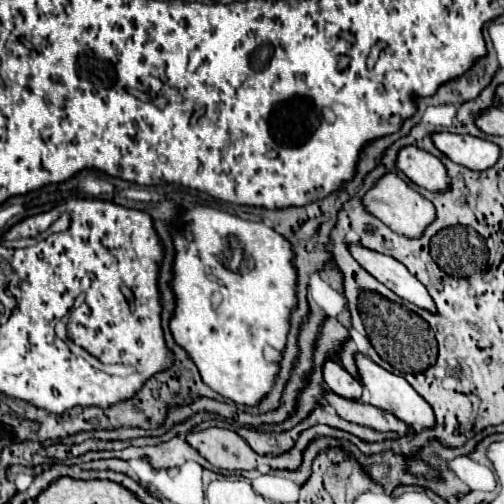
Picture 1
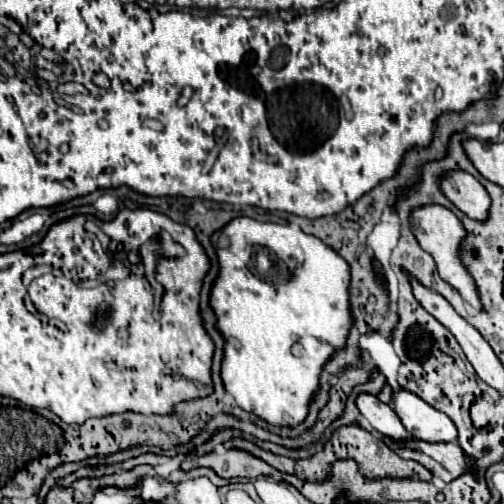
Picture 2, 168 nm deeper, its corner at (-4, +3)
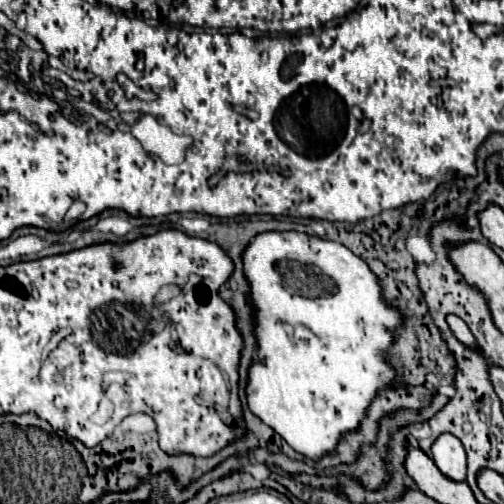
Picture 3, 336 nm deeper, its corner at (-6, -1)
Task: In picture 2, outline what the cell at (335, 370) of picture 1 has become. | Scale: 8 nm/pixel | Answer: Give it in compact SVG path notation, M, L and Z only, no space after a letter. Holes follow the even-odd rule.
M360 394L358 396L358 408L362 412L362 416L370 422L370 426L374 428L376 434L380 436L386 436L394 442L406 442L410 438L414 438L402 424L402 420L396 416L396 412L380 402L376 396L370 396L370 394Z

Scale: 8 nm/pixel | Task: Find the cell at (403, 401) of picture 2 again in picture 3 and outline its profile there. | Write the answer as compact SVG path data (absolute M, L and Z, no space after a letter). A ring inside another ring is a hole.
M440 434L430 448L434 464L452 480L466 480L466 452L454 434Z

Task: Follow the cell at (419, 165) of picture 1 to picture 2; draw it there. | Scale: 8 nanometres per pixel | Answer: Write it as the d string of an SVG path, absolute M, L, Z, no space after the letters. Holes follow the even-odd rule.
M448 172L440 180L446 198L468 218L484 222L490 214L490 196L484 186L466 172Z

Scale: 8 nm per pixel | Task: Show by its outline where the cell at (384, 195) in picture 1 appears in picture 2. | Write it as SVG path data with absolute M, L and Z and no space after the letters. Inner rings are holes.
M422 206L418 210L412 212L412 218L410 218L410 226L412 226L412 232L416 236L416 240L420 242L420 246L432 254L436 266L438 266L438 272L440 272L440 278L444 278L448 284L452 284L460 294L462 298L472 304L478 312L482 310L482 302L480 302L480 296L478 296L478 288L476 288L476 282L474 278L470 276L470 272L466 270L466 266L462 264L460 260L460 248L462 248L462 242L466 238L466 228L462 226L462 222L444 206Z

